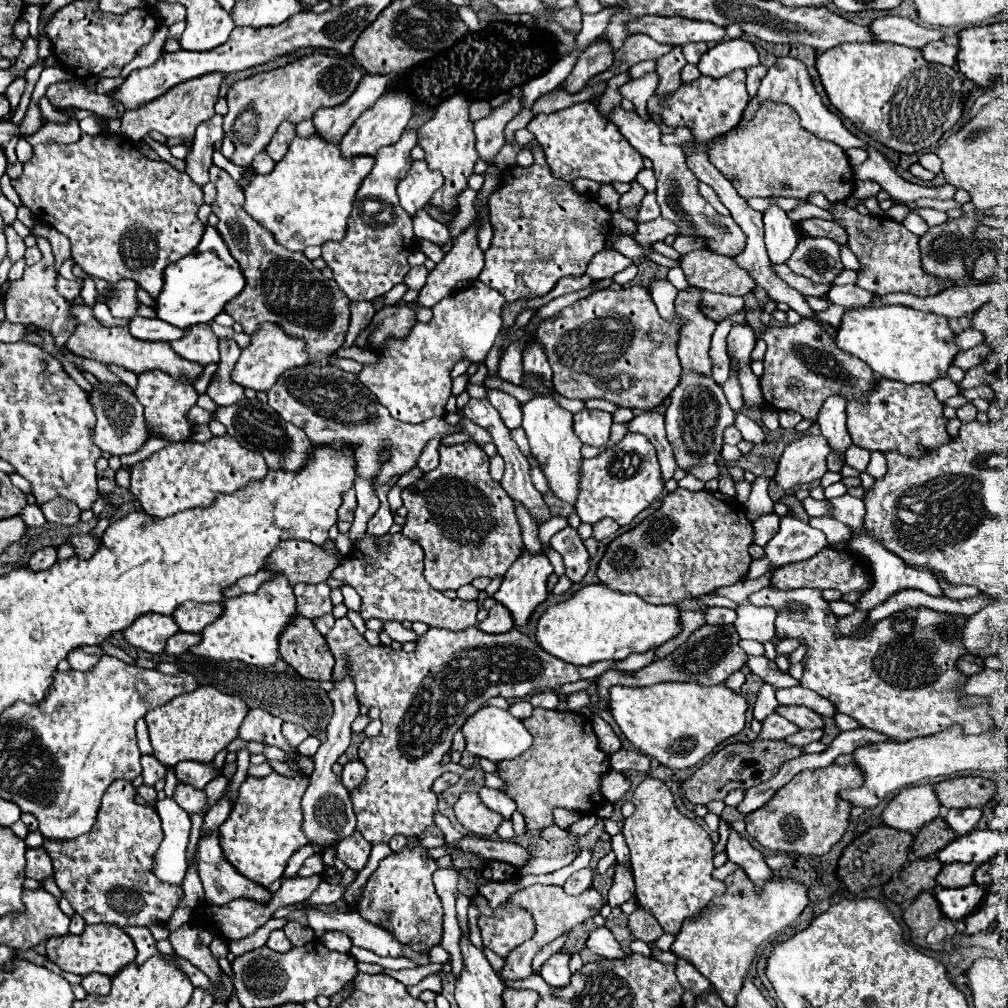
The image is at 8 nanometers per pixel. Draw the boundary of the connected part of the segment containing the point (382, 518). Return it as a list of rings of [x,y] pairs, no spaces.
[[[392,477],[392,479],[390,479],[386,485],[382,485],[382,487],[378,489],[378,493],[376,493],[378,499],[380,499],[380,509],[378,509],[378,513],[368,521],[368,533],[376,535],[376,537],[388,533],[388,529],[394,525],[394,517],[392,517],[392,513],[390,513],[390,505],[388,505],[386,495],[388,495],[388,491],[394,487],[396,481],[398,481],[398,477]]]

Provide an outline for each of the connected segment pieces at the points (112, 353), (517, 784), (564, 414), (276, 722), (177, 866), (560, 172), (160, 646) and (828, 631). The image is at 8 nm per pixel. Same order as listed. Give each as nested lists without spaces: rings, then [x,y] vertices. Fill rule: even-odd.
[[[72,303],[72,311],[70,315],[74,317],[76,321],[76,327],[72,331],[72,335],[68,337],[66,341],[66,349],[70,349],[72,355],[78,355],[78,357],[86,357],[86,359],[96,359],[96,361],[102,361],[102,363],[112,363],[112,365],[120,365],[128,371],[134,371],[134,373],[144,373],[144,371],[164,371],[164,373],[170,373],[174,375],[174,379],[180,379],[180,381],[196,381],[200,375],[202,375],[202,365],[190,365],[188,361],[182,361],[182,357],[178,357],[172,349],[170,349],[170,343],[168,341],[142,341],[142,339],[136,339],[132,337],[130,329],[128,327],[104,327],[100,325],[100,321],[94,317],[92,309],[88,305],[78,305],[78,303]]]
[[[534,709],[530,719],[524,719],[526,729],[530,729],[530,735],[534,737],[534,743],[528,751],[524,751],[520,757],[502,761],[498,775],[506,781],[506,793],[516,801],[518,811],[526,819],[526,827],[530,831],[540,831],[552,825],[552,809],[554,807],[564,807],[578,811],[582,815],[592,815],[596,813],[606,799],[600,793],[600,777],[610,769],[610,759],[606,753],[602,753],[596,745],[596,735],[592,729],[592,721],[588,721],[584,715],[574,713],[574,711],[546,711],[546,709]]]
[[[524,377],[522,387],[528,387],[532,391],[536,391],[536,397],[530,399],[526,405],[522,405],[522,429],[528,435],[530,441],[530,451],[536,457],[550,493],[556,495],[562,501],[568,501],[570,505],[576,503],[578,497],[578,483],[580,483],[580,465],[582,465],[582,441],[574,435],[572,429],[572,413],[562,409],[550,395],[548,395],[548,385],[542,383],[536,377]]]
[[[252,709],[240,727],[240,737],[246,741],[260,741],[264,745],[274,745],[284,753],[296,753],[296,747],[290,745],[280,731],[282,723],[284,721],[280,717],[274,717],[264,709]]]
[[[164,799],[158,801],[156,811],[162,819],[164,841],[156,853],[156,869],[154,873],[172,885],[182,885],[186,875],[186,845],[190,835],[190,817],[178,807],[176,801]]]
[[[590,101],[576,103],[550,115],[536,115],[528,123],[528,131],[532,131],[536,141],[542,145],[552,175],[564,181],[584,177],[596,183],[632,183],[638,171],[644,169],[642,155],[626,141],[626,137],[622,137],[614,123],[606,121],[598,113]]]
[[[146,613],[124,631],[124,637],[130,645],[146,651],[146,653],[162,653],[168,637],[178,633],[180,627],[174,623],[172,615],[156,615]]]
[[[766,587],[752,593],[748,601],[754,605],[768,605],[778,611],[776,637],[798,637],[808,647],[808,655],[802,661],[802,687],[816,691],[834,703],[840,713],[854,717],[862,727],[888,735],[892,741],[902,743],[914,737],[934,735],[954,723],[964,725],[966,735],[978,735],[994,725],[990,715],[992,709],[1006,709],[1000,695],[992,695],[990,703],[980,707],[962,707],[958,701],[960,697],[966,697],[962,693],[966,677],[956,667],[956,661],[966,653],[962,645],[962,629],[968,617],[964,615],[954,617],[926,607],[904,609],[894,617],[876,623],[874,631],[862,633],[862,637],[854,633],[850,637],[836,639],[834,625],[838,617],[830,613],[828,601],[822,599],[818,589],[780,591]],[[898,617],[912,617],[916,621],[910,637],[898,637],[898,633],[894,635],[892,623]],[[946,623],[958,625],[958,633],[950,639],[942,635],[942,627]]]

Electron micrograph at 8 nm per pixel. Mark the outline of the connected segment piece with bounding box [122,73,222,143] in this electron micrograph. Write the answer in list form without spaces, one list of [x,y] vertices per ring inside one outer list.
[[[208,73],[206,77],[196,77],[194,81],[184,81],[182,85],[172,87],[162,97],[144,103],[138,109],[126,109],[122,115],[122,133],[134,143],[138,143],[150,131],[158,131],[166,137],[192,137],[202,121],[214,117],[214,103],[218,101],[220,83],[222,73]]]

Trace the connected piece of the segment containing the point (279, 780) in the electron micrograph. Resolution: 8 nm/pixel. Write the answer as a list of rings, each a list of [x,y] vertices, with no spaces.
[[[270,773],[266,777],[246,777],[240,785],[238,801],[234,803],[230,817],[220,827],[220,845],[226,859],[250,881],[270,887],[284,875],[288,859],[302,845],[308,845],[308,837],[302,831],[302,795],[310,785],[310,777],[296,775],[284,777]]]

